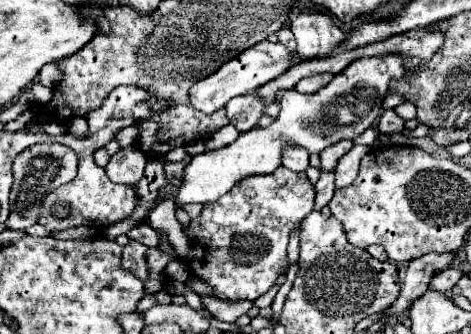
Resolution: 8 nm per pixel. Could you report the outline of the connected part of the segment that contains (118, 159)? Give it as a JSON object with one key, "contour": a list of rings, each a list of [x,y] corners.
{"contour":[[[127,146],[127,148],[121,148],[117,154],[111,156],[109,164],[105,166],[105,172],[113,182],[133,186],[133,184],[137,184],[141,180],[145,164],[147,164],[147,156],[143,158],[143,154],[137,152],[137,148]]]}

